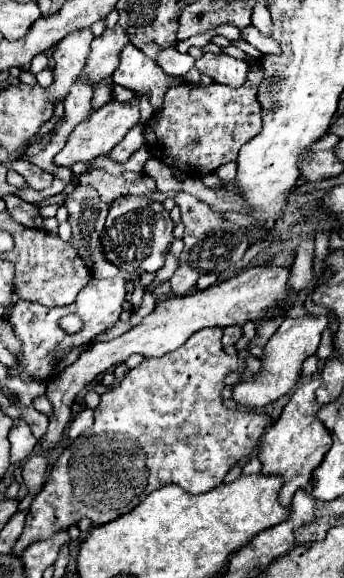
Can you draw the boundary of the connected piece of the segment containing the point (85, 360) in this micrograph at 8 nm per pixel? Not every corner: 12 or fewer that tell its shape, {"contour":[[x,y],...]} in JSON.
{"contour":[[250,267],[168,297],[48,381],[40,439],[56,447],[76,395],[132,353],[162,357],[214,325],[242,327],[298,301],[290,269]]}

